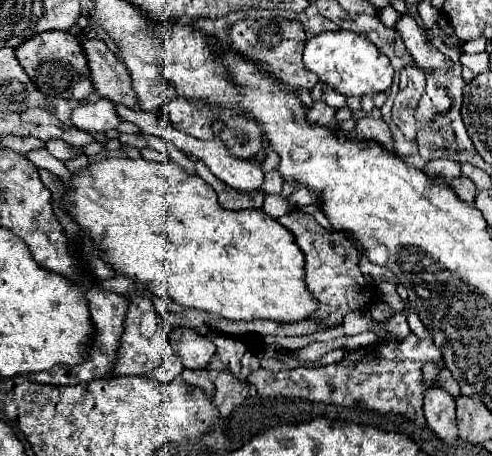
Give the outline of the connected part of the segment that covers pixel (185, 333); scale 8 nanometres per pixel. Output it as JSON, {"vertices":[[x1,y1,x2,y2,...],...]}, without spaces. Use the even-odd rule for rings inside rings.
{"vertices":[[175,327,169,335,169,341,175,355,181,357,187,369,207,367,211,355,215,353,215,345,205,335,199,335,189,327]]}

